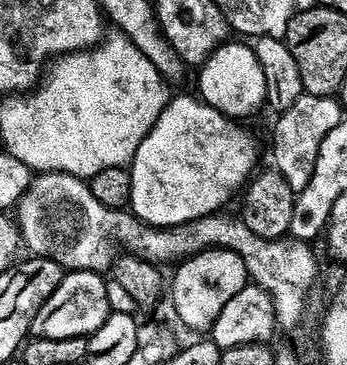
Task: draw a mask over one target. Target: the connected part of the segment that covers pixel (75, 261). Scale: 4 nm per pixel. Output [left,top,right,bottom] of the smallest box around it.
[16,172,318,300]

